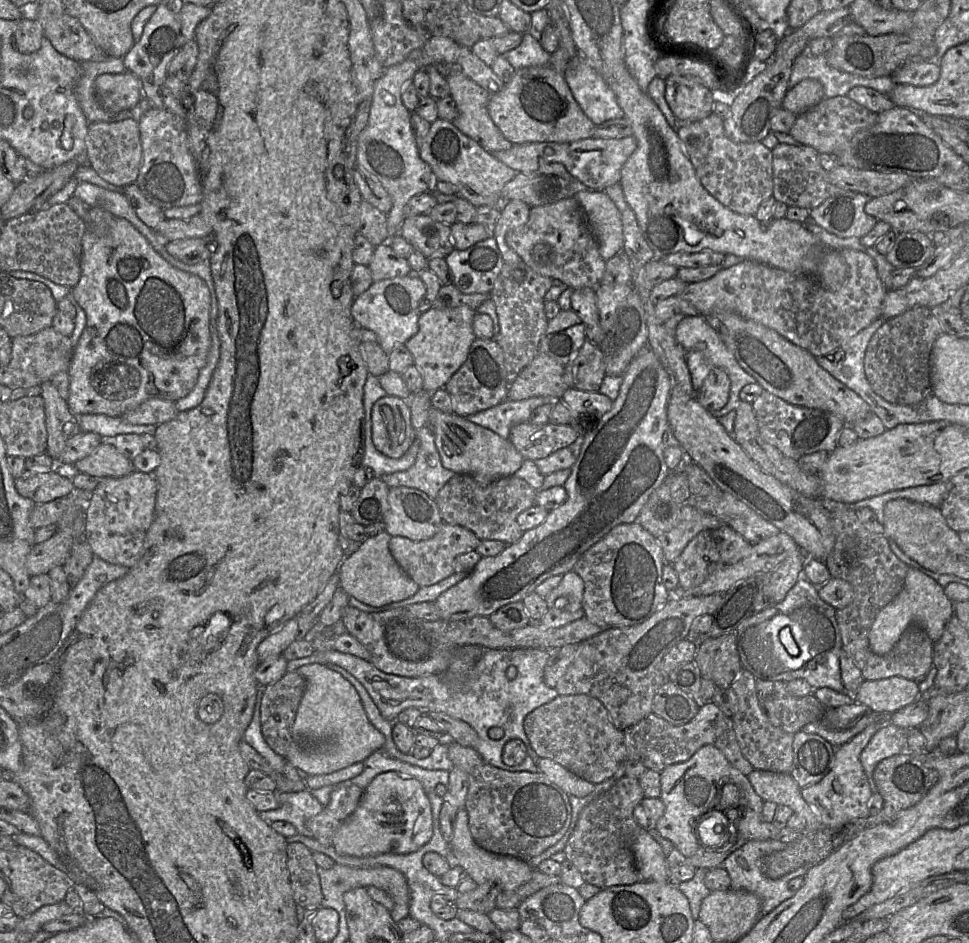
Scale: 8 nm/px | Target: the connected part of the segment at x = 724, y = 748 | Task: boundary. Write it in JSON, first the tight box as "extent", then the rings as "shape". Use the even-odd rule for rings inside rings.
{"extent":[623,701,754,776],"shape":[[[712,701],[705,703],[700,707],[696,716],[684,725],[672,725],[652,712],[638,723],[626,728],[623,731],[623,734],[627,751],[627,760],[640,762],[647,769],[651,769],[659,773],[670,765],[688,761],[701,747],[705,745],[711,745],[718,748],[724,754],[729,763],[744,775],[748,776],[754,770],[754,767],[741,752],[735,735],[732,718],[727,717]]]}

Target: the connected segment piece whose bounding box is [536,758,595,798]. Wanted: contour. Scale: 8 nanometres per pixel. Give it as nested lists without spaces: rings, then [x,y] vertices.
[[[540,758],[536,765],[542,774],[568,795],[585,797],[595,788],[593,783],[582,779],[553,760]]]

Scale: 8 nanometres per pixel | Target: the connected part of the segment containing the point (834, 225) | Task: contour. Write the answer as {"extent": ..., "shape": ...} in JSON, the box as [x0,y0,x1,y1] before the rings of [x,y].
{"extent":[810,192,878,238],"shape":[[[858,192],[830,197],[810,210],[810,218],[840,238],[862,238],[878,221],[865,212],[868,200],[868,196]]]}

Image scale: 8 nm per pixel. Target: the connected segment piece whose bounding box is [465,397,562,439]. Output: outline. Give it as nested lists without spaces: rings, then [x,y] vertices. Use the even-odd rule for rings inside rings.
[[[532,397],[525,400],[505,400],[497,406],[465,416],[474,424],[487,428],[504,439],[508,439],[510,429],[530,420],[531,413],[546,403],[562,401],[546,397]]]

